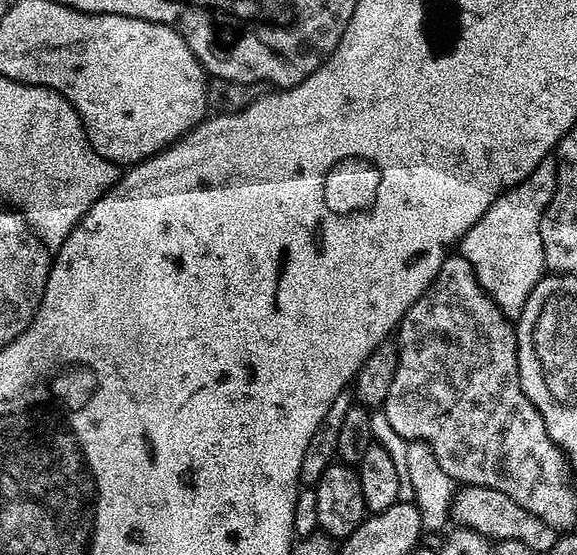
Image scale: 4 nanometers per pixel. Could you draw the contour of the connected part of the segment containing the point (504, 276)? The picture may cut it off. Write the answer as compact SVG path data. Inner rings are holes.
M554 155L546 156L529 174L529 178L513 186L508 192L502 192L477 218L477 222L459 241L458 251L473 266L473 274L477 282L493 298L508 320L518 321L525 310L525 302L529 302L529 294L533 286L545 274L543 247L541 246L541 218L549 206L557 186L557 170L559 169Z

